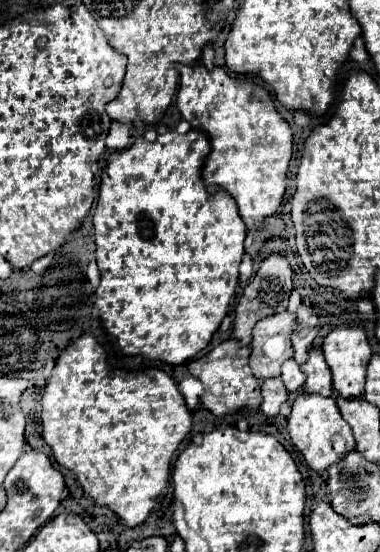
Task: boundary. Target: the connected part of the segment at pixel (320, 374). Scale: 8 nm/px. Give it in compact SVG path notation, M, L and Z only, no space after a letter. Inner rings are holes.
M319 348L309 350L309 360L301 366L301 370L307 376L303 392L321 394L321 396L333 396L331 370L329 370L329 366L325 362L325 356L321 354Z

